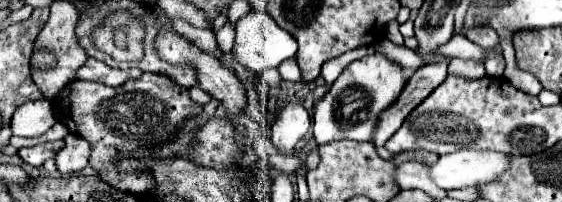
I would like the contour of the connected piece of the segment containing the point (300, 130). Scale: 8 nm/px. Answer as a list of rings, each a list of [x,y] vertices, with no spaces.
[[[288,103],[272,125],[272,143],[280,153],[290,153],[310,129],[310,113],[300,103]]]

